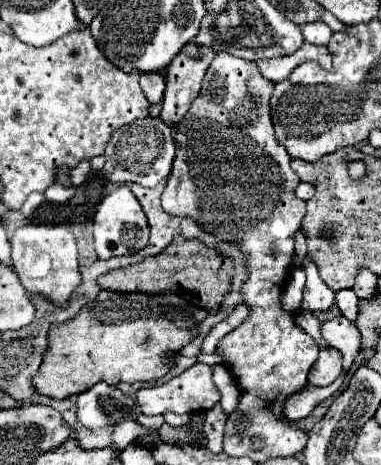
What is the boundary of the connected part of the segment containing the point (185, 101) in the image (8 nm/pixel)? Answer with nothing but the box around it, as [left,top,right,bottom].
[162,47,214,127]

